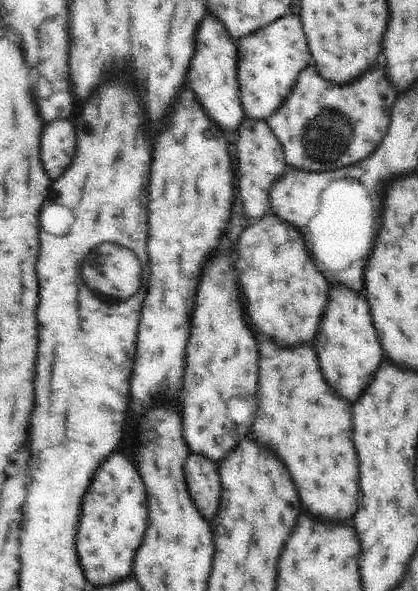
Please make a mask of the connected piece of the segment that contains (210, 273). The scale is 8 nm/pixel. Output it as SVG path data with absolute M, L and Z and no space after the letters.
M221 252L213 256L209 264L203 268L203 276L199 282L199 292L195 298L195 312L191 320L191 336L187 344L187 366L183 376L183 390L181 390L181 404L183 408L183 436L195 454L205 454L215 462L223 460L229 450L237 446L237 440L249 434L251 424L257 414L257 340L251 328L245 322L245 312L241 306L239 286L237 286L237 272L235 260L229 252Z

